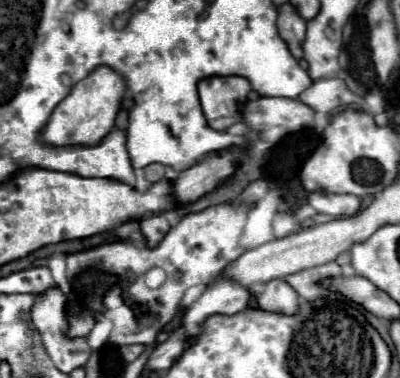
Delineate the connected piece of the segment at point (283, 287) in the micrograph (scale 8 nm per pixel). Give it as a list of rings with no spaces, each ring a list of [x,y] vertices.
[[[285,280],[267,282],[257,302],[259,302],[259,308],[273,310],[273,312],[295,314],[299,310],[299,296]]]

